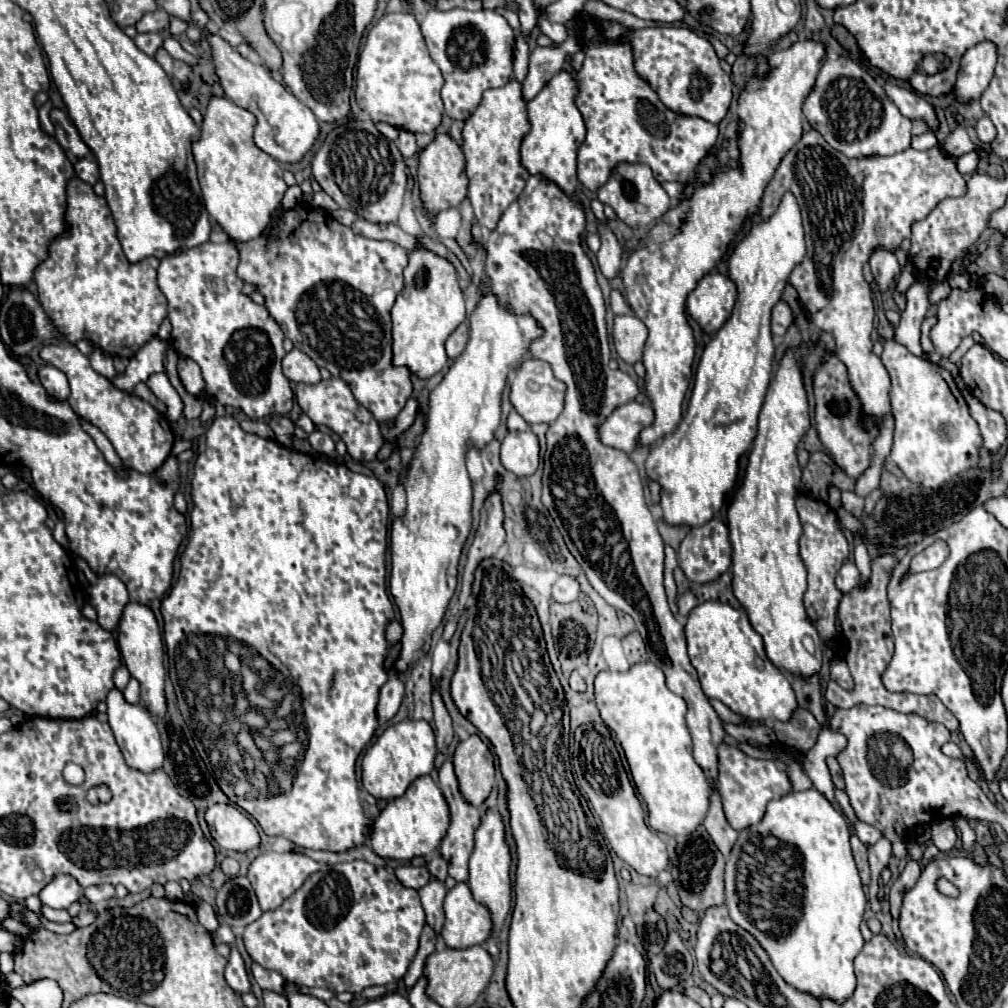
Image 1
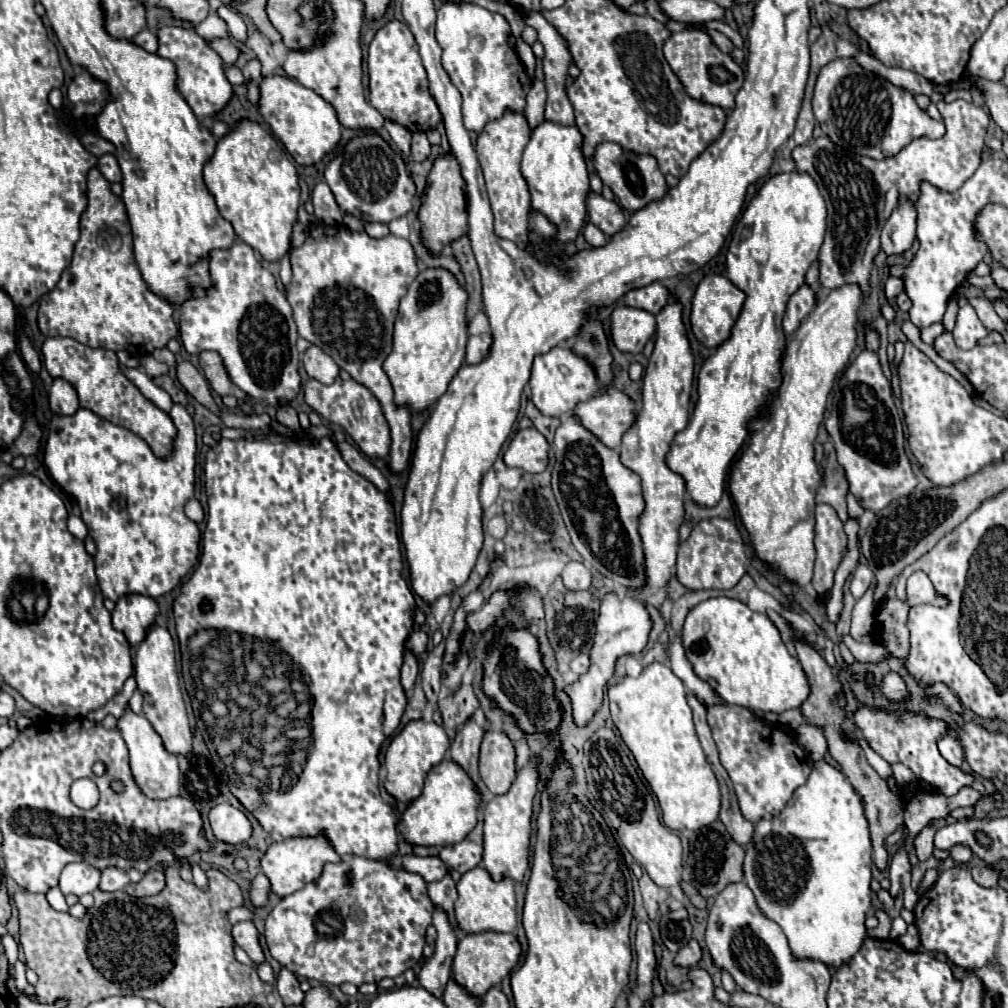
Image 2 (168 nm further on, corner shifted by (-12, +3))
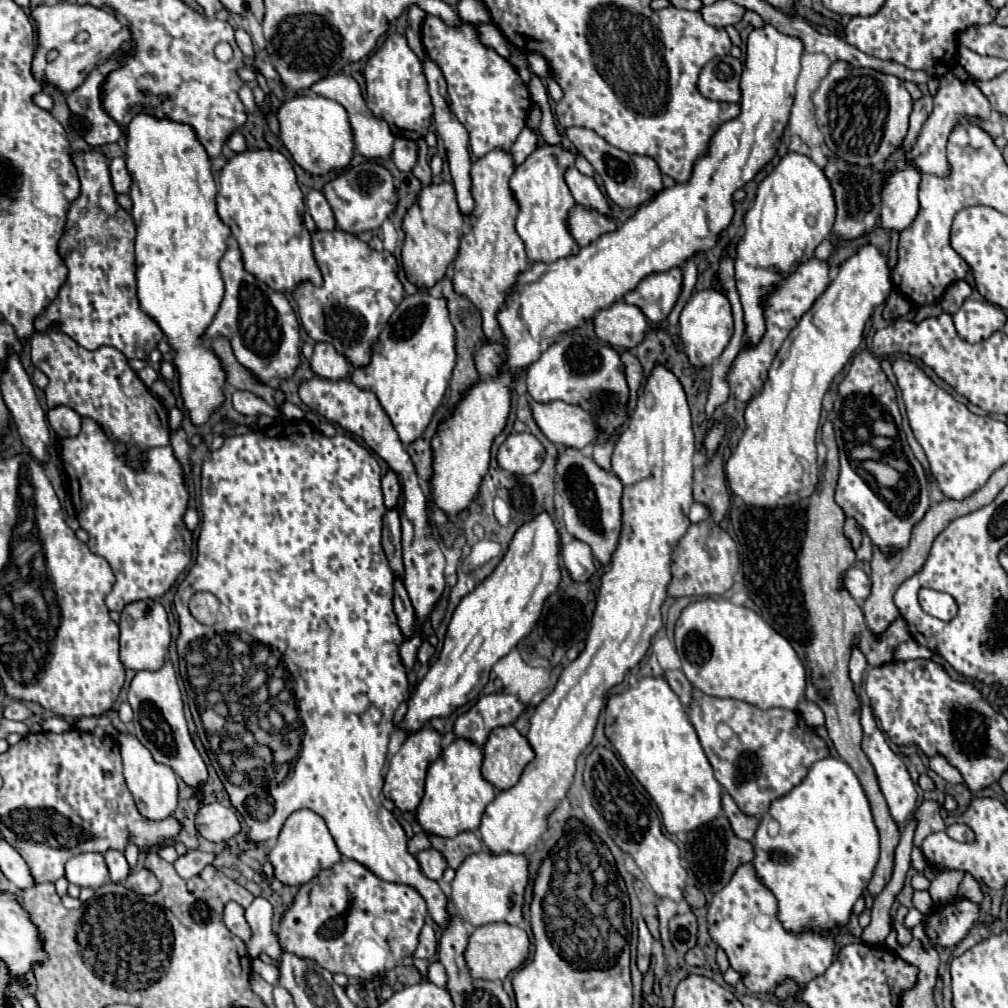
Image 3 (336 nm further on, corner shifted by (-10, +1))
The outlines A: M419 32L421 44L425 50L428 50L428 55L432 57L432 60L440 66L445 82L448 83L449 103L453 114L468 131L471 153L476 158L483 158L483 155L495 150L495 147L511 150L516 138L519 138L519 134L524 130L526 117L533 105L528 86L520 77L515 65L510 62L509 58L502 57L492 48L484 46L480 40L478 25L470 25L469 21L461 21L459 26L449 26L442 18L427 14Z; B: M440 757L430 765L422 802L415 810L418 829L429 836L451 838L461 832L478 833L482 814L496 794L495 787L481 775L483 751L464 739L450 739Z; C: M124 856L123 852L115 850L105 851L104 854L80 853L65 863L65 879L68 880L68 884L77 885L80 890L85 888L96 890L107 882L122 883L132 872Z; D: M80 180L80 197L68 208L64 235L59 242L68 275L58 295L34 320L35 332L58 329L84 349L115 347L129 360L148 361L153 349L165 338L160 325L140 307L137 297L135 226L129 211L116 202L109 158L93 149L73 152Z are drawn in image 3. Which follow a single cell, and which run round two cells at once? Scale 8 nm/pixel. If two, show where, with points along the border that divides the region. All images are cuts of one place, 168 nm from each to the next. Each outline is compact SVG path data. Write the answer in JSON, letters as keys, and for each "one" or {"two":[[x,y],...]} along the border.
{"A":"one","B":"one","C":{"two":[[103,854],[107,868],[109,881]]},"D":"one"}

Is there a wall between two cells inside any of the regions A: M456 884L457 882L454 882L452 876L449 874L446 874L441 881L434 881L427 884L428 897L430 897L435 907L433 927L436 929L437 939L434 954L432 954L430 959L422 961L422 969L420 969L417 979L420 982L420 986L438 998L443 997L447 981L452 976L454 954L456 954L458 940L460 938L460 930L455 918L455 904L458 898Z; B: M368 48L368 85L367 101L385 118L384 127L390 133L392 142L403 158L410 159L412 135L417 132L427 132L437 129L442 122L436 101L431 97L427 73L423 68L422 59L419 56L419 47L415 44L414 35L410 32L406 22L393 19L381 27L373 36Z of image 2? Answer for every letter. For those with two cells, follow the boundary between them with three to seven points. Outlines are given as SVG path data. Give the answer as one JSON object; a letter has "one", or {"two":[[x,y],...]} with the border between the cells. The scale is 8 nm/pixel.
{"A":{"two":[[435,908],[439,908],[447,916],[449,924],[458,933]]},"B":{"two":[[385,120],[393,120],[413,133]]}}

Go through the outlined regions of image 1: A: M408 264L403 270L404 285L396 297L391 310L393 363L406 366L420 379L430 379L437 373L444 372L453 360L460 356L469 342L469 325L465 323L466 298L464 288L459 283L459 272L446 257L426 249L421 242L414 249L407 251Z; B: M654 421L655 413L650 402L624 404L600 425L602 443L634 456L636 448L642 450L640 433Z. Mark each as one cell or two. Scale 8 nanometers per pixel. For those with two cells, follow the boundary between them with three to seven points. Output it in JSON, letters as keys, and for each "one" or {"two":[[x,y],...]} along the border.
{"A":{"two":[[464,323],[462,322],[444,342],[446,355],[450,359]]},"B":"one"}

